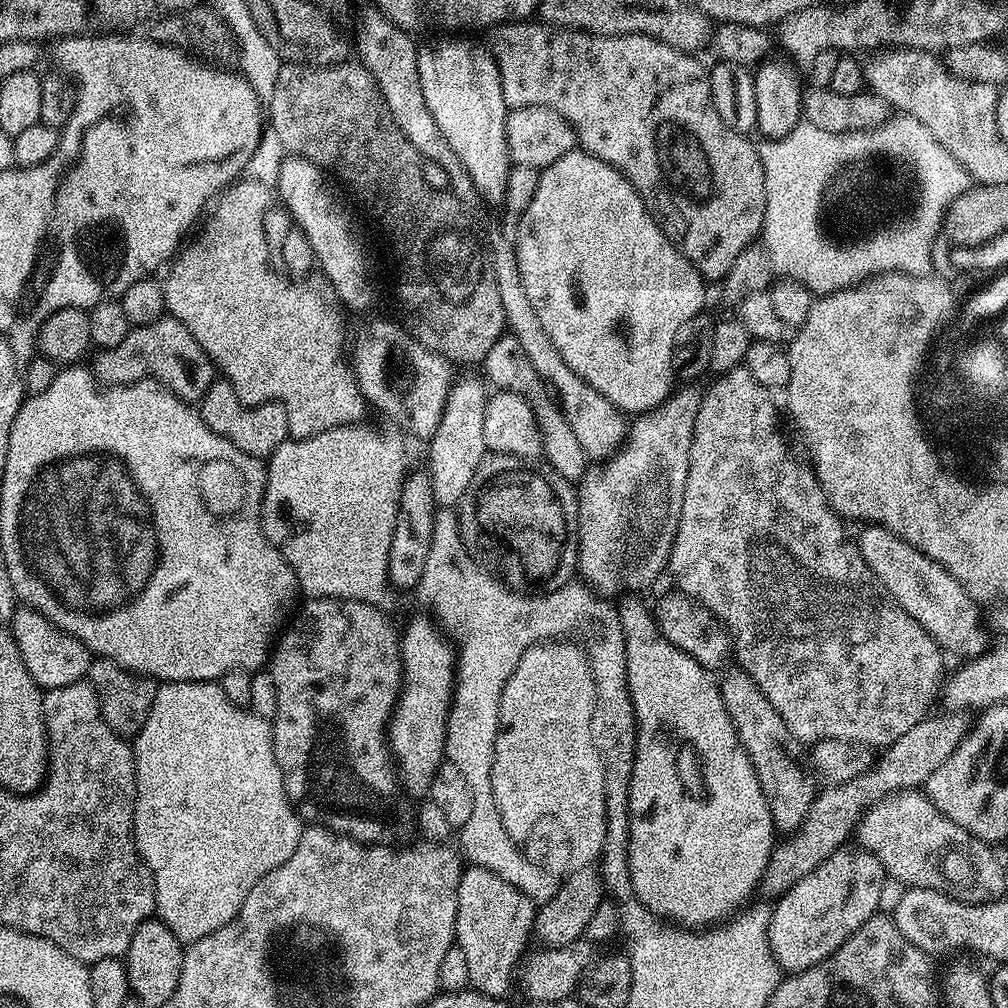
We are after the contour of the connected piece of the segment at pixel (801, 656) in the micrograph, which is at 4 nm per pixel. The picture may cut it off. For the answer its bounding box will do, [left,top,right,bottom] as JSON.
[668,366,945,750]

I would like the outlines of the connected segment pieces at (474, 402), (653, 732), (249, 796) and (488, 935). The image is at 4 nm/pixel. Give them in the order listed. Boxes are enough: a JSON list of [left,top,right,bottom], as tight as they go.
[[426,376,489,509],[618,594,774,930],[131,680,302,946],[454,867,537,998]]

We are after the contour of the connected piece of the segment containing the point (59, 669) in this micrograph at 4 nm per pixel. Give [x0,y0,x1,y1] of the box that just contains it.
[10,606,94,690]

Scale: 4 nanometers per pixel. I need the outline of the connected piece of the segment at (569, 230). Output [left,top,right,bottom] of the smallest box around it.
[514,150,706,414]

